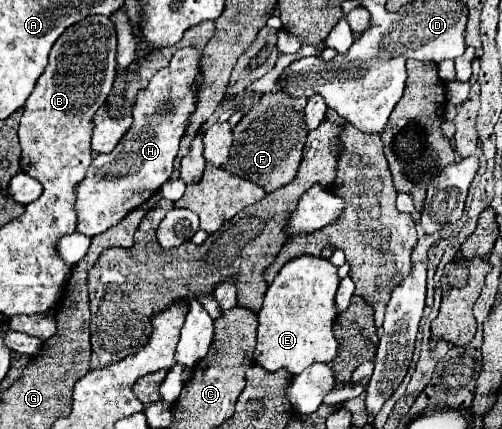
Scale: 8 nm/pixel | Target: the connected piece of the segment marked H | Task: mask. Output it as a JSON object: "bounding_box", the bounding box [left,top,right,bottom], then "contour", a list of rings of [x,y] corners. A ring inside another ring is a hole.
{"bounding_box":[75,48,199,236],"contour":[[[181,48],[173,54],[171,64],[163,70],[159,70],[147,88],[139,90],[137,102],[133,106],[133,126],[129,132],[121,138],[121,142],[115,146],[111,154],[99,154],[93,158],[87,176],[79,186],[75,188],[75,212],[77,212],[77,232],[85,236],[95,236],[105,232],[107,228],[119,224],[135,206],[141,206],[147,202],[171,176],[173,172],[173,160],[179,150],[179,140],[187,126],[187,116],[195,110],[195,98],[193,98],[193,84],[199,78],[199,66],[197,66],[197,50],[193,48]]]}

